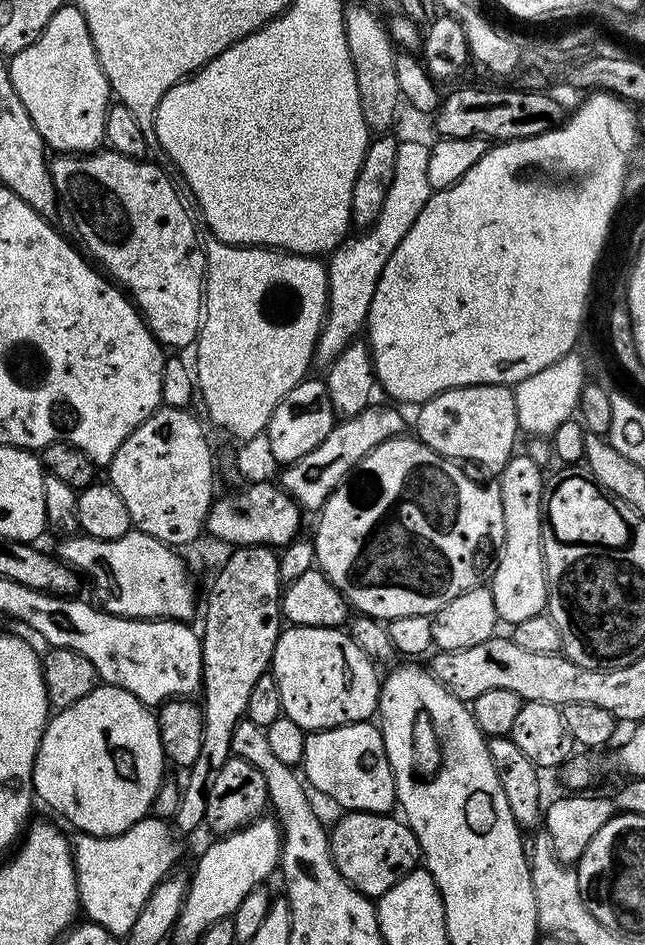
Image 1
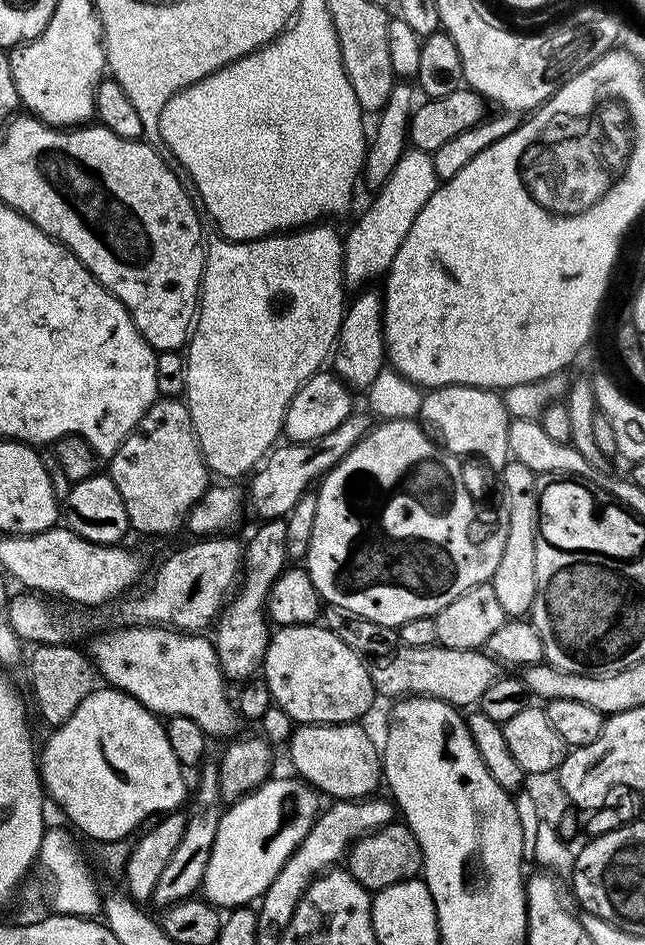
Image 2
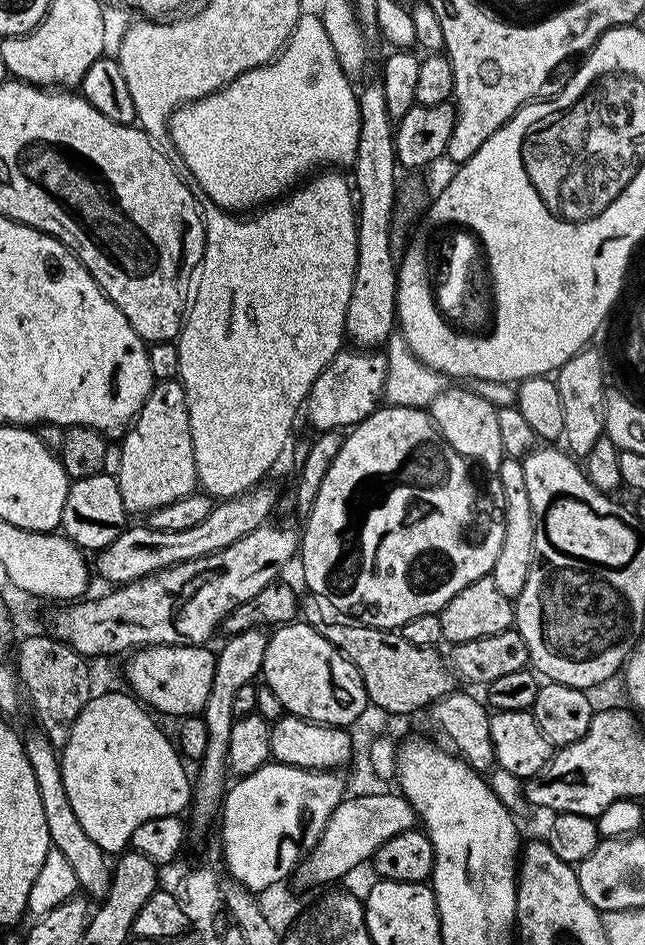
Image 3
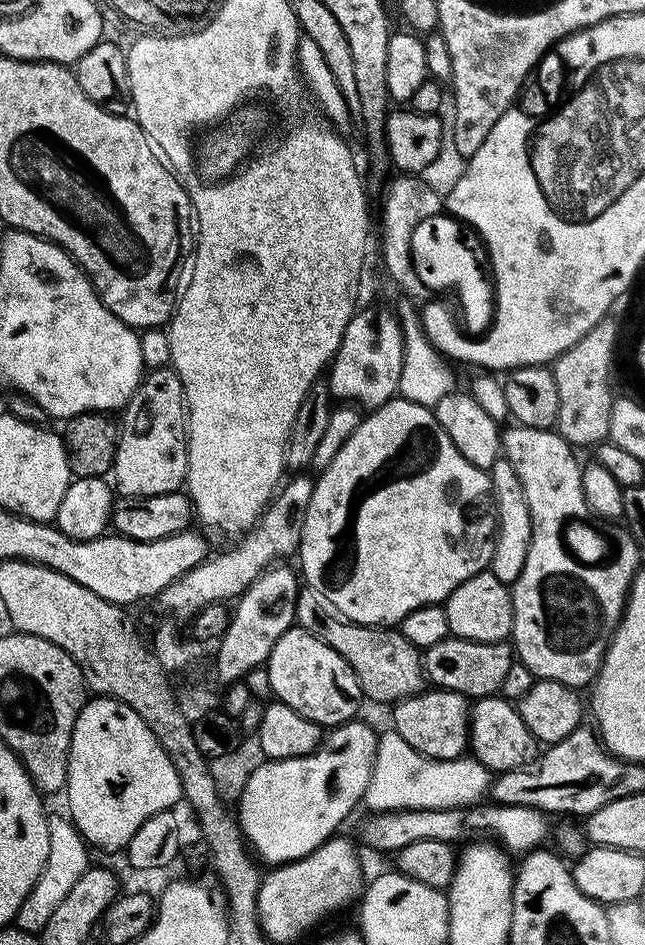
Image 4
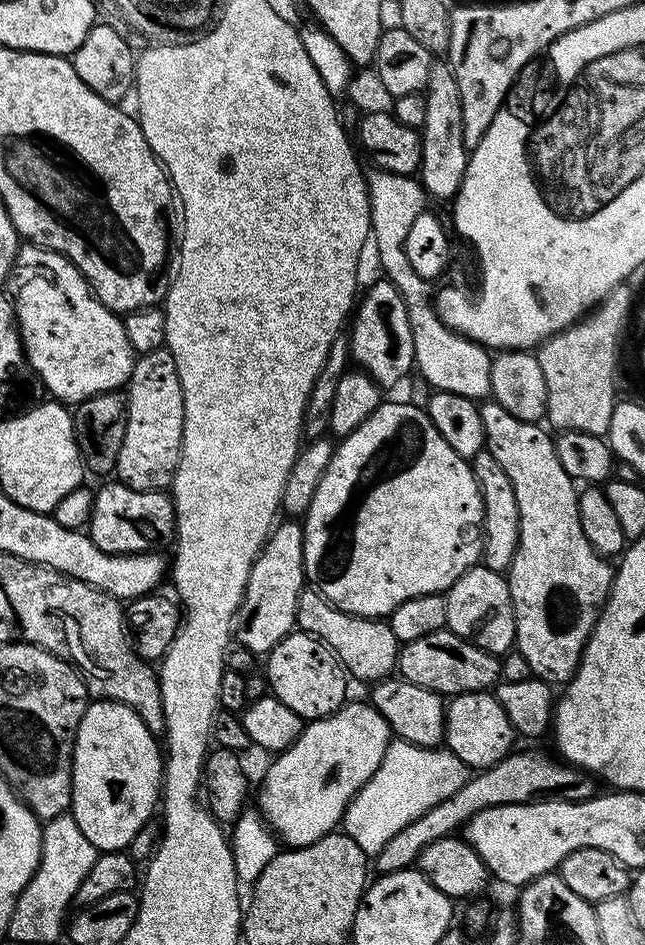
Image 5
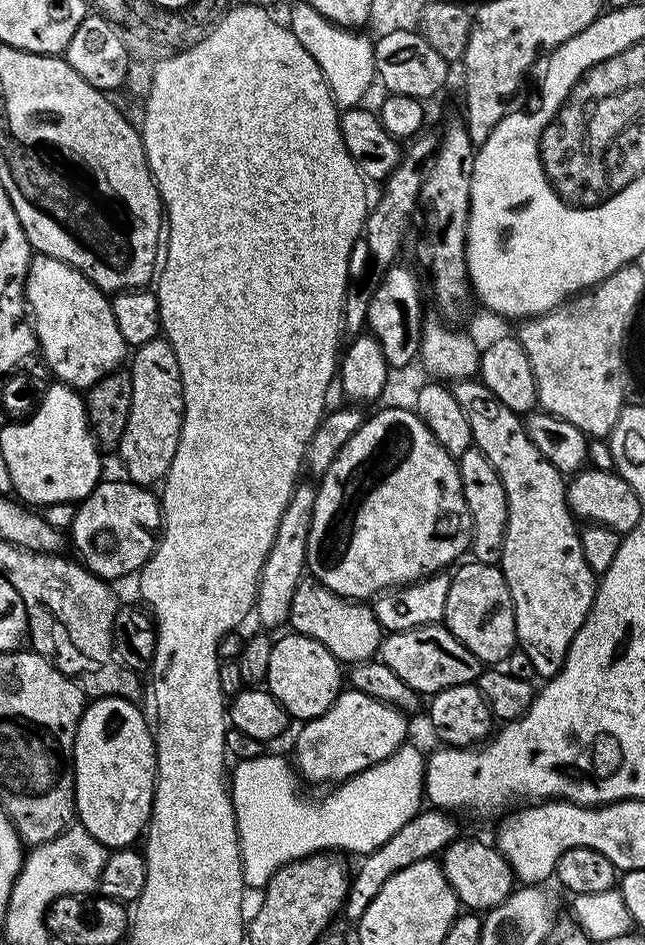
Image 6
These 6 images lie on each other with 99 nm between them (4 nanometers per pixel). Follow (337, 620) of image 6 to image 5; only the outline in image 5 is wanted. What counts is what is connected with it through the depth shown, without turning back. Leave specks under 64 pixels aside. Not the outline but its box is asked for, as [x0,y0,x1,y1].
[296,590,398,686]

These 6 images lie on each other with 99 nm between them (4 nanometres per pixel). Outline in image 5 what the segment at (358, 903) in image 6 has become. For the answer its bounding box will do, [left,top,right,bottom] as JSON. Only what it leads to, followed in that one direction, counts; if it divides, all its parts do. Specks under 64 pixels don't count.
[374,750,597,874]

